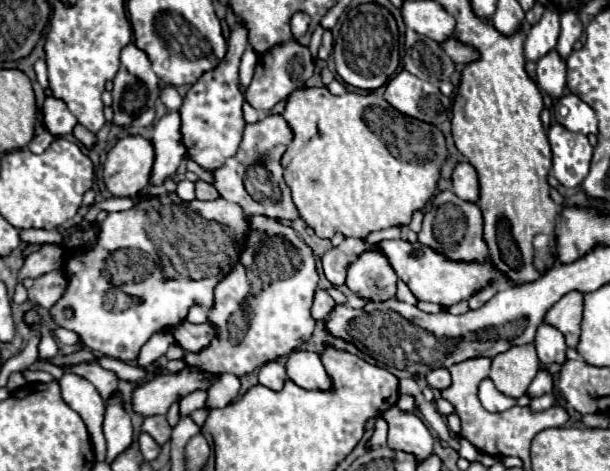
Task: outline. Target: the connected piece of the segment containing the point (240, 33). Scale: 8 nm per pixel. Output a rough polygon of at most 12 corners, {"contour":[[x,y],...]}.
{"contour":[[247,29],[183,97],[181,141],[205,171],[243,137]]}

